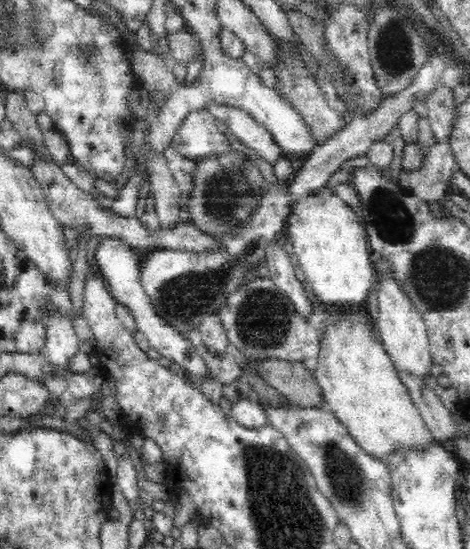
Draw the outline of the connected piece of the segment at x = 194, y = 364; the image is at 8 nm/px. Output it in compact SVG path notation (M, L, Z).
M94 234L96 237L96 246L94 246L94 264L102 287L114 299L116 303L122 305L132 313L137 330L145 335L149 341L149 346L155 349L161 356L165 356L182 367L182 371L190 371L194 376L204 376L207 374L206 360L201 356L192 342L184 336L184 333L176 330L169 322L166 322L162 316L156 312L156 307L146 292L142 282L142 267L140 263L140 250L132 246L132 243L126 241L122 234Z

